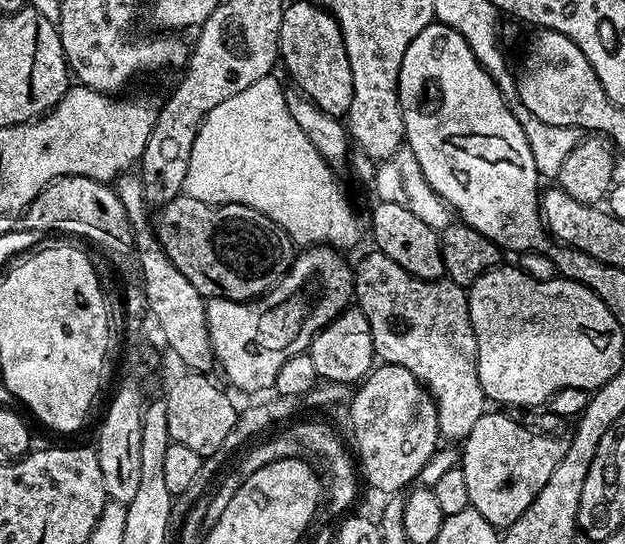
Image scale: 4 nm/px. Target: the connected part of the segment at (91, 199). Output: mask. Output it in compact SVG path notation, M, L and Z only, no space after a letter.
M79 175L57 177L43 191L39 191L39 195L35 195L35 199L22 213L20 224L26 225L33 233L74 233L77 237L86 237L87 240L94 241L97 244L94 246L105 251L110 251L109 249L128 250L133 244L131 223L127 219L127 211L123 207L123 203L119 203L116 188L104 181L87 179Z

